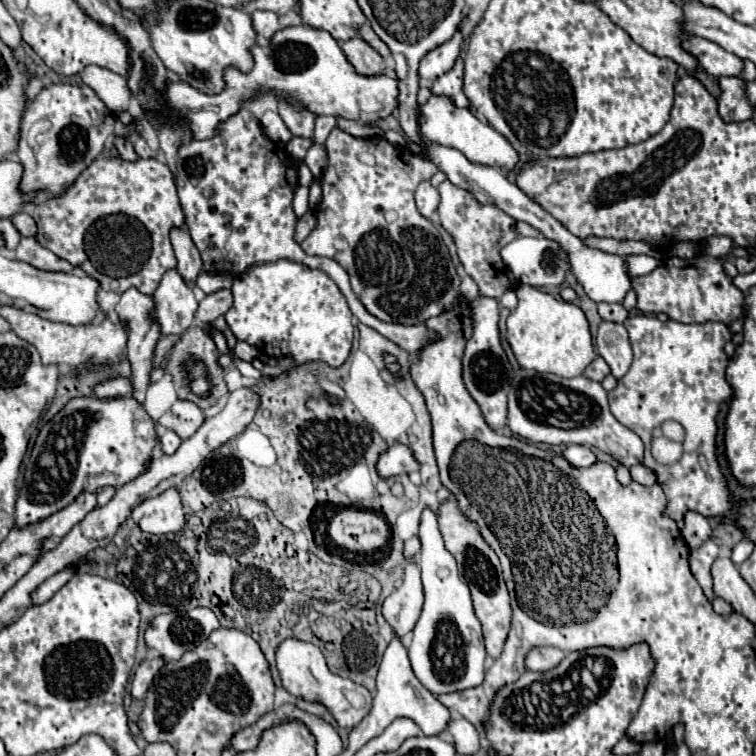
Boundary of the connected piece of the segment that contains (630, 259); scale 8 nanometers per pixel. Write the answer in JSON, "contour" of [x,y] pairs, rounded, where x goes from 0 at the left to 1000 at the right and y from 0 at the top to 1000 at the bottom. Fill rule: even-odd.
{"contour":[[[828,337],[825,345],[828,345],[828,358],[833,361],[833,366],[857,364],[873,351],[870,343],[857,340],[857,337]]]}

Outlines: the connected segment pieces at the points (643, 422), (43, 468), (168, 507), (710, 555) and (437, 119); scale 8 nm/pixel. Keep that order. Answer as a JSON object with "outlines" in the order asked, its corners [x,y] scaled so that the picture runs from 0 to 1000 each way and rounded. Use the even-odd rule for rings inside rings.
{"outlines":[[[[841,417],[836,422],[825,425],[825,433],[831,435],[833,443],[833,456],[839,464],[839,478],[831,488],[831,493],[817,504],[817,509],[804,517],[804,530],[807,530],[807,544],[810,549],[844,573],[844,578],[852,586],[852,615],[860,618],[878,652],[884,655],[884,668],[881,668],[881,681],[889,684],[892,689],[899,689],[910,673],[921,673],[931,684],[958,684],[960,676],[966,673],[963,665],[963,647],[960,639],[955,636],[955,626],[950,623],[950,610],[947,610],[947,549],[952,541],[955,530],[963,530],[968,525],[968,515],[960,507],[958,491],[963,483],[963,470],[958,467],[958,456],[963,451],[966,433],[960,427],[926,427],[926,430],[905,430],[897,425],[873,425],[868,419],[854,419],[854,417]],[[878,557],[897,557],[905,570],[905,602],[897,612],[892,615],[870,615],[862,602],[860,602],[860,583],[862,583],[862,570],[865,565],[876,562]]],[[[103,525],[93,528],[82,544],[63,557],[50,581],[42,591],[34,626],[32,626],[32,644],[26,647],[21,663],[21,694],[45,694],[45,689],[56,689],[74,676],[93,668],[106,649],[130,649],[138,642],[161,644],[177,631],[183,631],[196,612],[196,604],[206,589],[206,560],[198,554],[193,541],[177,525],[161,528],[130,528],[122,525]]],[[[220,647],[209,657],[188,663],[175,676],[175,687],[193,705],[214,708],[238,702],[246,694],[246,689],[235,647]]],[[[934,716],[931,721],[926,721],[923,726],[918,726],[913,731],[913,753],[918,758],[918,763],[923,766],[923,771],[929,774],[931,784],[937,792],[942,792],[944,782],[942,782],[942,761],[939,761],[939,750],[950,737],[950,724],[944,716]]],[[[571,126],[561,139],[553,142],[550,149],[553,149],[556,173],[563,184],[611,200],[616,210],[627,218],[648,218],[677,226],[688,213],[683,197],[675,192],[675,187],[669,187],[669,181],[653,173],[646,163],[638,163],[622,144],[603,142],[598,131],[590,126]]]]}

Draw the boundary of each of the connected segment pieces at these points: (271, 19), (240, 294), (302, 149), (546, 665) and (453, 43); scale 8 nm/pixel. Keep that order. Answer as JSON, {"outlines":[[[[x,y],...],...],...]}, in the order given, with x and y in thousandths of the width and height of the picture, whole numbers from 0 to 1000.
{"outlines":[[[[336,15],[333,17],[333,33],[336,33],[336,41],[352,52],[362,49],[362,44],[368,38],[376,38],[368,28],[368,20],[362,15]]],[[[378,343],[333,351],[325,361],[310,366],[307,390],[310,403],[296,419],[315,451],[325,451],[354,472],[386,472],[389,483],[426,478],[437,485],[452,485],[460,475],[468,417],[447,377],[423,356]]],[[[389,181],[384,189],[381,189],[381,200],[384,200],[384,205],[389,208],[389,210],[399,210],[402,205],[405,205],[405,200],[410,197],[410,192],[413,192],[413,184],[402,184],[402,181]]],[[[706,856],[696,866],[696,885],[701,888],[725,888],[733,885],[746,872],[746,861],[735,856]]],[[[606,38],[595,54],[579,60],[579,65],[571,65],[569,70],[563,70],[563,75],[558,75],[553,91],[556,102],[574,107],[582,99],[593,97],[601,89],[603,78],[608,75],[608,60],[611,60],[611,44]]]]}

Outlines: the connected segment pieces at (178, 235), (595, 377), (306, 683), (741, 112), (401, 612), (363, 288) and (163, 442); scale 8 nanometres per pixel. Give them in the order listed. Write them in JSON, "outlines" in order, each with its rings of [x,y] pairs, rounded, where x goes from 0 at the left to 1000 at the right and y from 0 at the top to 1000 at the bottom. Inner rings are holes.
{"outlines":[[[[228,303],[225,316],[228,316],[228,327],[233,335],[233,345],[235,345],[233,356],[238,366],[246,372],[246,377],[254,377],[262,369],[262,361],[267,358],[265,335],[259,324],[254,321],[246,303]]],[[[788,472],[788,475],[775,485],[775,491],[772,491],[772,496],[775,496],[778,501],[783,501],[783,504],[796,504],[804,493],[807,493],[807,485],[802,483],[802,478],[799,478],[796,472]]],[[[389,843],[376,845],[365,856],[365,885],[370,890],[373,909],[389,925],[402,925],[410,930],[426,930],[439,943],[444,956],[455,964],[471,962],[481,951],[481,946],[489,940],[492,919],[487,917],[487,911],[463,901],[463,898],[452,898],[452,896],[437,890],[423,856],[418,856],[413,851],[405,851],[405,848],[389,845]]],[[[955,102],[952,104],[952,118],[955,118],[955,126],[950,131],[950,147],[952,147],[952,155],[960,163],[976,163],[976,160],[995,157],[997,144],[987,131],[981,104]]],[[[542,739],[534,755],[534,771],[505,798],[505,813],[519,829],[521,840],[532,845],[532,840],[548,832],[558,808],[558,795],[561,784],[556,769],[556,750],[550,739]]],[[[442,168],[431,184],[431,202],[434,221],[423,237],[426,266],[418,274],[421,298],[399,319],[399,329],[407,337],[423,337],[447,345],[463,364],[466,382],[487,414],[511,427],[561,427],[563,422],[582,417],[595,403],[614,398],[614,390],[608,388],[608,366],[579,303],[566,290],[561,290],[548,271],[550,247],[569,237],[579,224],[558,205],[545,205],[540,197],[521,194],[505,181],[474,184],[450,173],[447,168]],[[479,202],[487,202],[495,208],[495,213],[476,213]],[[447,316],[458,321],[455,329],[447,329]]],[[[209,565],[209,581],[212,581],[212,594],[220,602],[228,602],[235,594],[235,589],[241,586],[238,578],[230,570],[220,567],[220,565]]]]}

